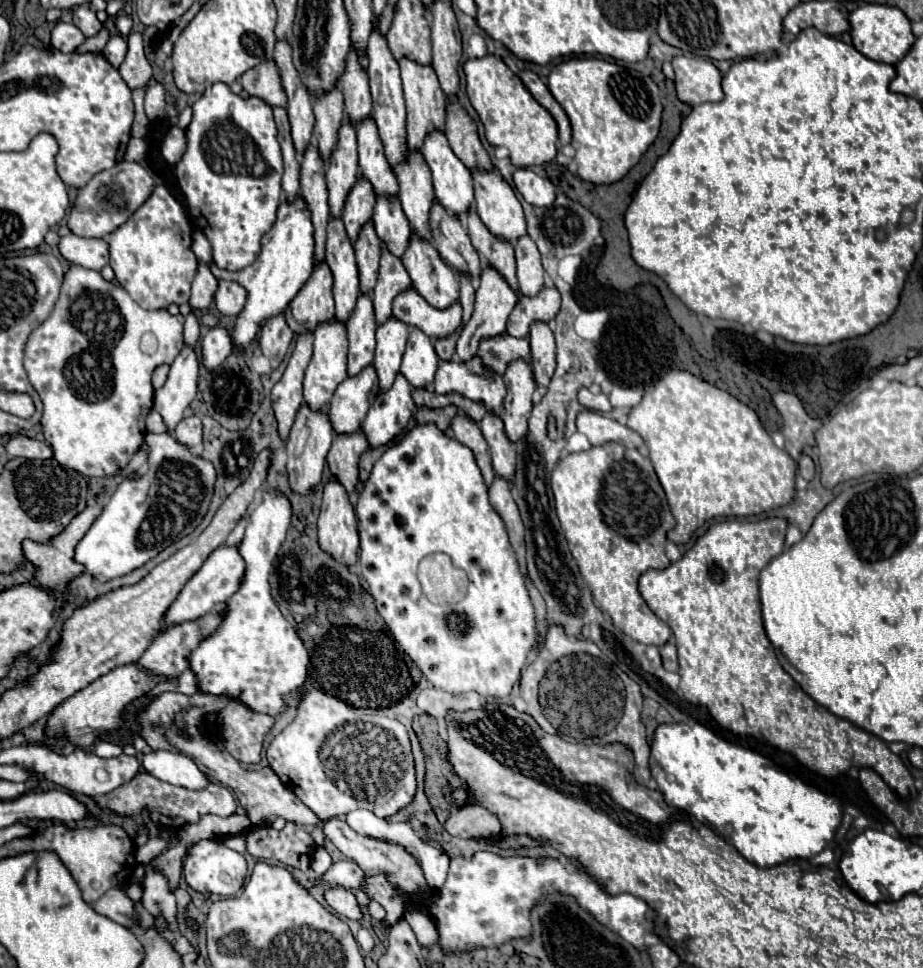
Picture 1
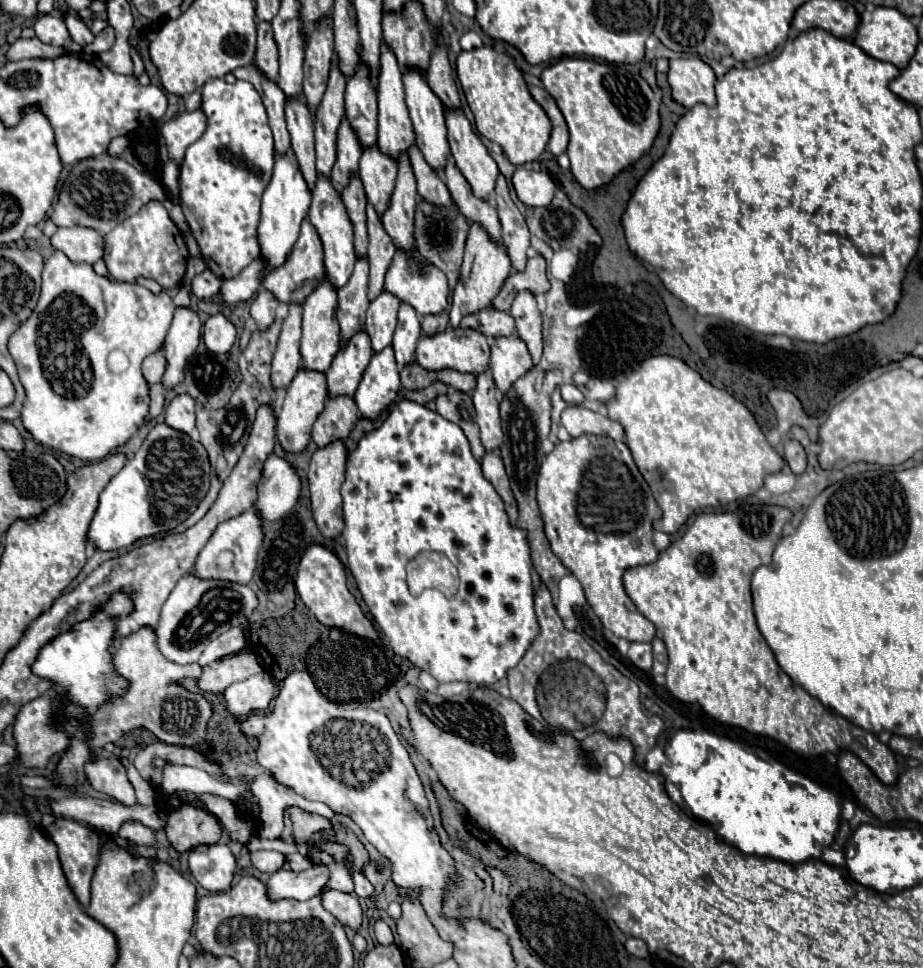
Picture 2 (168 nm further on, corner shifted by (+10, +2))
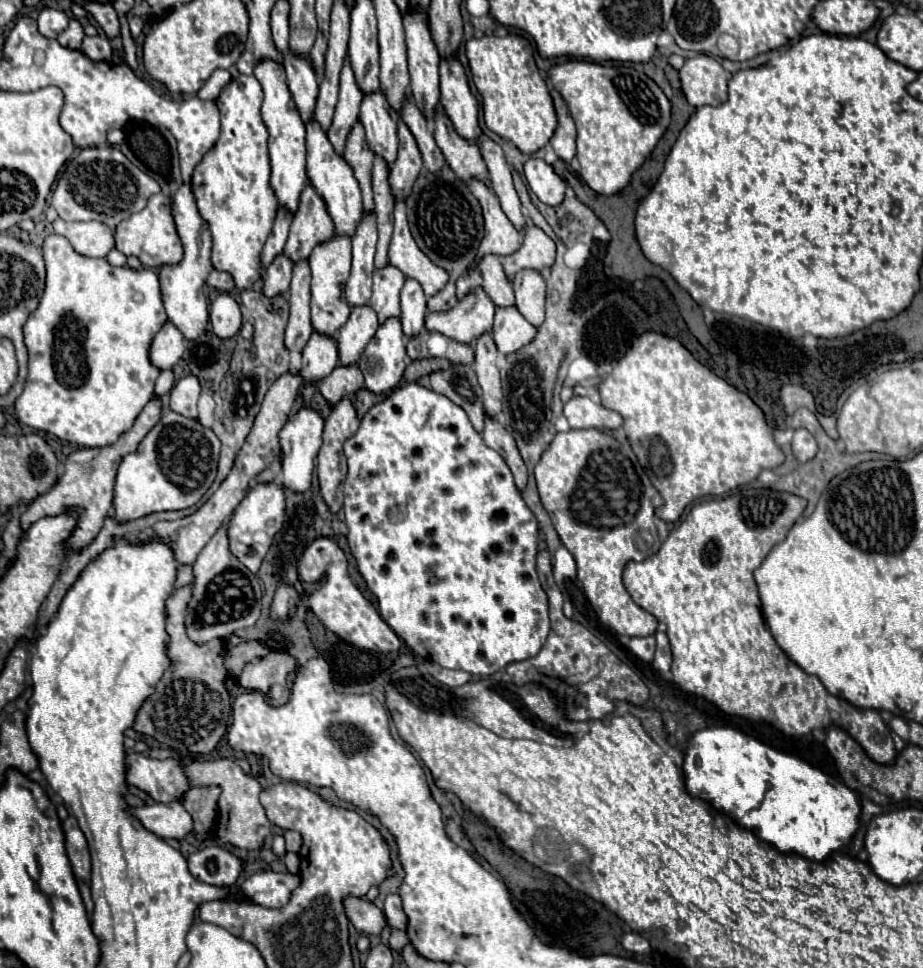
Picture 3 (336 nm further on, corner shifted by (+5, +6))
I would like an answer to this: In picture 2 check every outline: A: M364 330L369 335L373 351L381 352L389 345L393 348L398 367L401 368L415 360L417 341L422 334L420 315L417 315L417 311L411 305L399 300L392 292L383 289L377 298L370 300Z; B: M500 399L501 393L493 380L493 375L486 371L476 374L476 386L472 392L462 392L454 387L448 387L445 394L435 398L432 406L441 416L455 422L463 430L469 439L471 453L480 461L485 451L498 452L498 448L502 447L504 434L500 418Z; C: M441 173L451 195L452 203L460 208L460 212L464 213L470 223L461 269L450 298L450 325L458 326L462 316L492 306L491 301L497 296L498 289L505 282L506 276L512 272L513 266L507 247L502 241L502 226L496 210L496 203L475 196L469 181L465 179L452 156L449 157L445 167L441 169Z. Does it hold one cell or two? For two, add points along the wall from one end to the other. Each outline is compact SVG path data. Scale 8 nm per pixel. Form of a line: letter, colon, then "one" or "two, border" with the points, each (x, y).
A: two, border (402, 302), (397, 309), (396, 325), (390, 345)
B: two, border (471, 392), (479, 438), (486, 450)
C: two, border (470, 223), (473, 220), (477, 220), (493, 239), (501, 241)

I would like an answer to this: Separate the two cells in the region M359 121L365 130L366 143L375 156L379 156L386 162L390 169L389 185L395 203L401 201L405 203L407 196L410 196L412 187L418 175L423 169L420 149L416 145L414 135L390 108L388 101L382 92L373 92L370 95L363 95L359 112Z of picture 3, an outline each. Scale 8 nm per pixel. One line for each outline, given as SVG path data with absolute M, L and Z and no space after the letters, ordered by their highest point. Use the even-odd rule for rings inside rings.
M382 92L363 95L359 121L365 130L366 143L375 156L381 157L386 162L388 169L393 168L398 153L397 126L399 120Z
M401 120L398 121L397 136L399 140L398 153L394 166L390 169L389 185L395 203L398 201L405 203L423 169L423 161L414 135Z

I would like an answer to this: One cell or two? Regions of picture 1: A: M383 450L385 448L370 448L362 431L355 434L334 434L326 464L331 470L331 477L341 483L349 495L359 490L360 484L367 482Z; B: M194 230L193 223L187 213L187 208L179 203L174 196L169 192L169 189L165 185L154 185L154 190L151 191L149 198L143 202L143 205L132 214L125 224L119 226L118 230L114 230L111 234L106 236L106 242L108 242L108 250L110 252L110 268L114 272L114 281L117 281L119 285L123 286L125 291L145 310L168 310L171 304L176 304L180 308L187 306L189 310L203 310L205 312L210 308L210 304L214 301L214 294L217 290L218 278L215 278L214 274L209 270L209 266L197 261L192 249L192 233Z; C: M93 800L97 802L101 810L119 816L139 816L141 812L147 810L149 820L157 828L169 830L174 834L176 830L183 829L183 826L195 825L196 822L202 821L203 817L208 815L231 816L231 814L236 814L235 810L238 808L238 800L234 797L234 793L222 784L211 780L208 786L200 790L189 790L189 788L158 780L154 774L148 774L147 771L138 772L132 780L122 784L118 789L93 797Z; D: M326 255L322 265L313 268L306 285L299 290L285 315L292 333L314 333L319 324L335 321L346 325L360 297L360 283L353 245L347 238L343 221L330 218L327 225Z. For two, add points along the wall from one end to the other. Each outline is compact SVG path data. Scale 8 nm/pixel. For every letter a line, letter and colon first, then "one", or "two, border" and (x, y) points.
A: two, border (369, 446), (360, 456), (357, 465), (360, 483)
B: two, border (200, 263), (190, 285), (187, 305)
C: one
D: two, border (325, 261), (330, 269), (332, 278), (331, 292), (334, 303), (334, 318)

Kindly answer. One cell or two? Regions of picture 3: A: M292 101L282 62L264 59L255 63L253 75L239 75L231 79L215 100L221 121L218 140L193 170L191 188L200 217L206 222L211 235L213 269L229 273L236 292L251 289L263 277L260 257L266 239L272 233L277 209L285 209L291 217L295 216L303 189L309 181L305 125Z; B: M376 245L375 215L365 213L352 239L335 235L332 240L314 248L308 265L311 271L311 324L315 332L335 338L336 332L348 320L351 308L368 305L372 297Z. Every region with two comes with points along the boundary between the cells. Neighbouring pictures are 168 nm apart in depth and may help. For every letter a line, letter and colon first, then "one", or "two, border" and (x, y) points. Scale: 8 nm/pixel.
A: two, border (253, 74), (262, 90), (259, 114), (266, 127), (269, 185), (277, 208)
B: two, border (351, 239), (350, 268), (343, 288), (345, 301), (351, 307)

